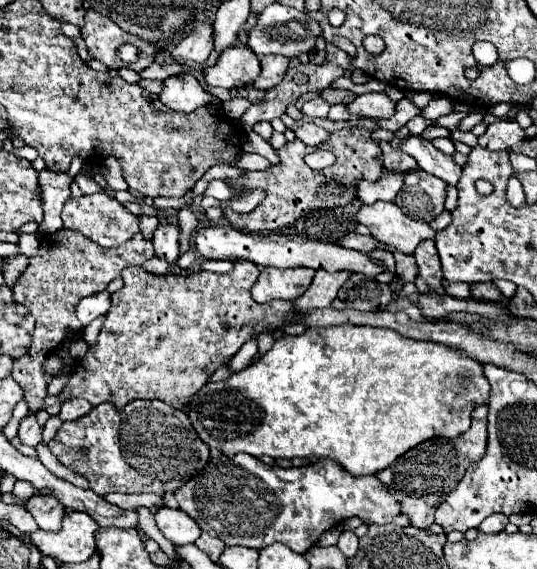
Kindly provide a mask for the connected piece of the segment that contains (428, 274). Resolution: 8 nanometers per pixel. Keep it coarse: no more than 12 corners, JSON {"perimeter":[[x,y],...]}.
{"perimeter":[[434,241],[414,251],[418,293],[444,293],[442,267]]}

